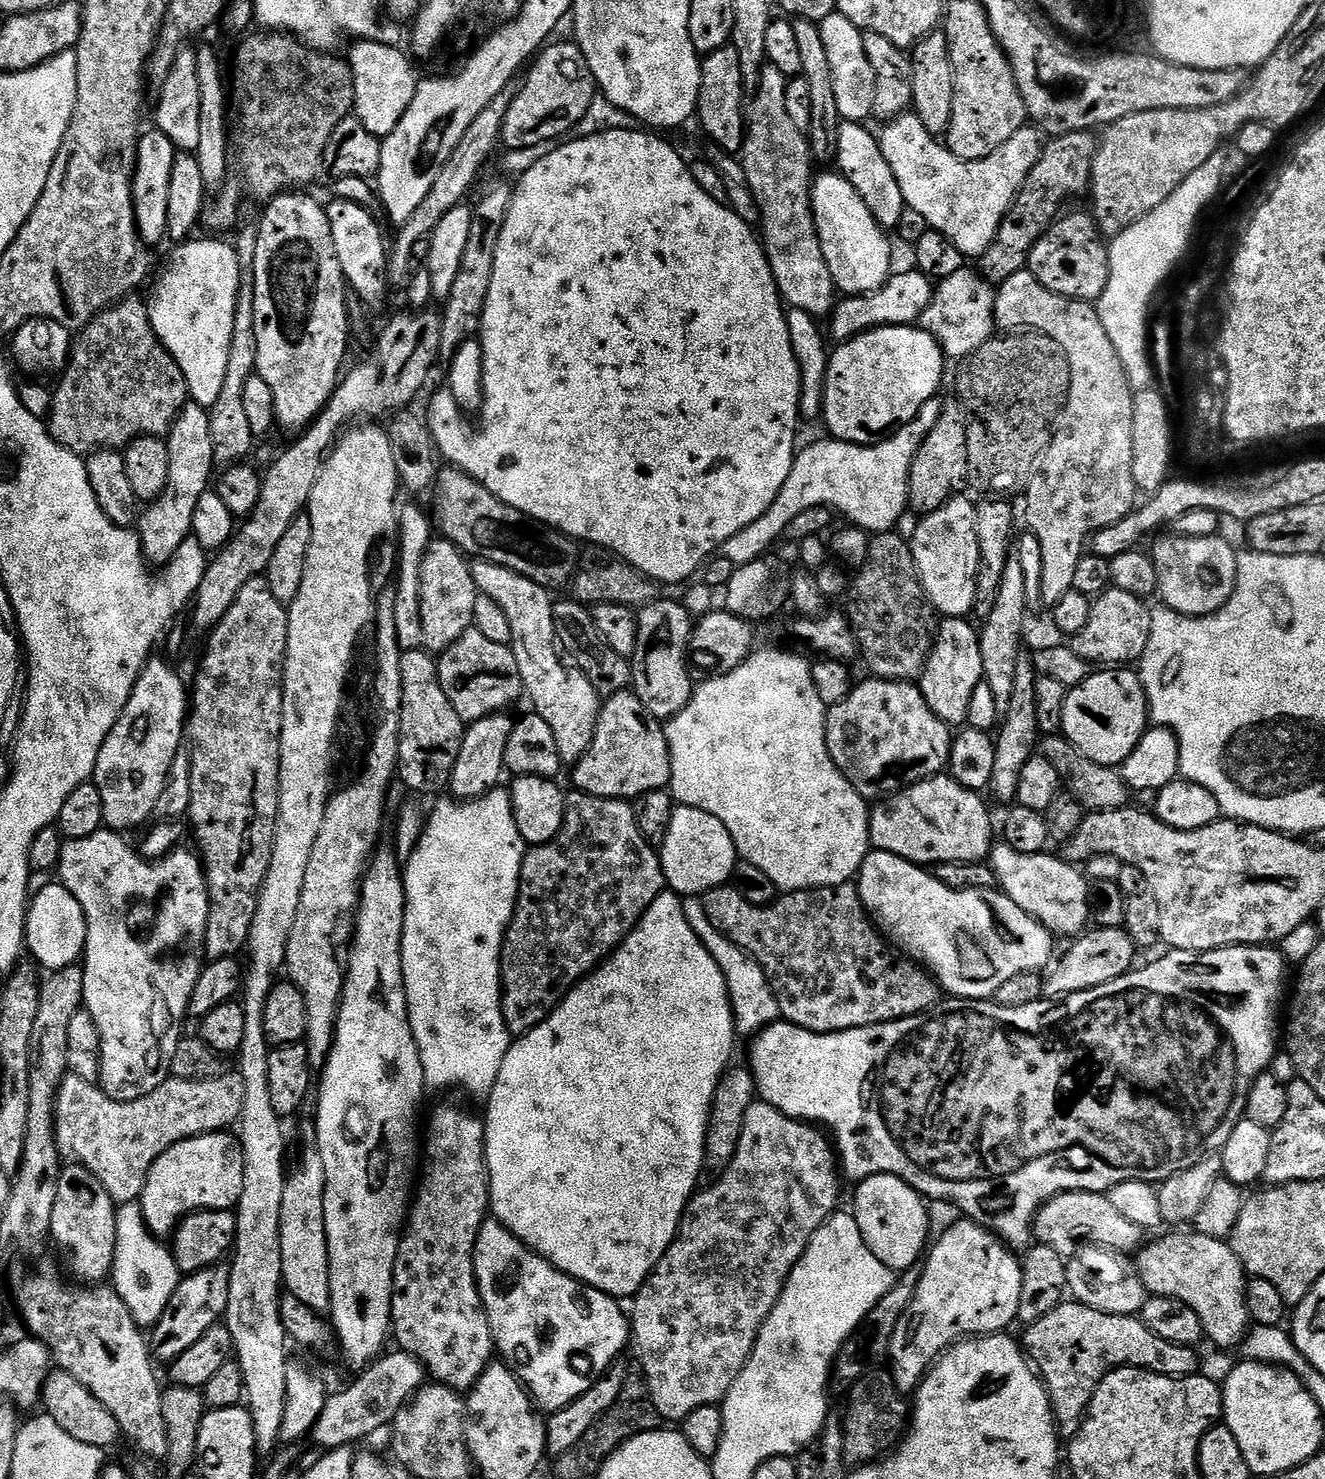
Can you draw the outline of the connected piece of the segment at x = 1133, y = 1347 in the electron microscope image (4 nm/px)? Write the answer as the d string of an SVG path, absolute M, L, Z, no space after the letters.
M1065 1302L1058 1305L1046 1318L1038 1318L1038 1322L1027 1325L1023 1329L1022 1347L1039 1377L1048 1389L1048 1397L1052 1400L1052 1413L1056 1415L1056 1426L1061 1441L1067 1442L1074 1434L1078 1434L1080 1421L1088 1410L1094 1390L1102 1382L1106 1373L1114 1368L1145 1368L1148 1372L1163 1376L1194 1376L1201 1371L1200 1356L1191 1344L1175 1344L1166 1342L1166 1338L1158 1338L1136 1316L1122 1314L1102 1314L1102 1310L1094 1310L1085 1304Z

